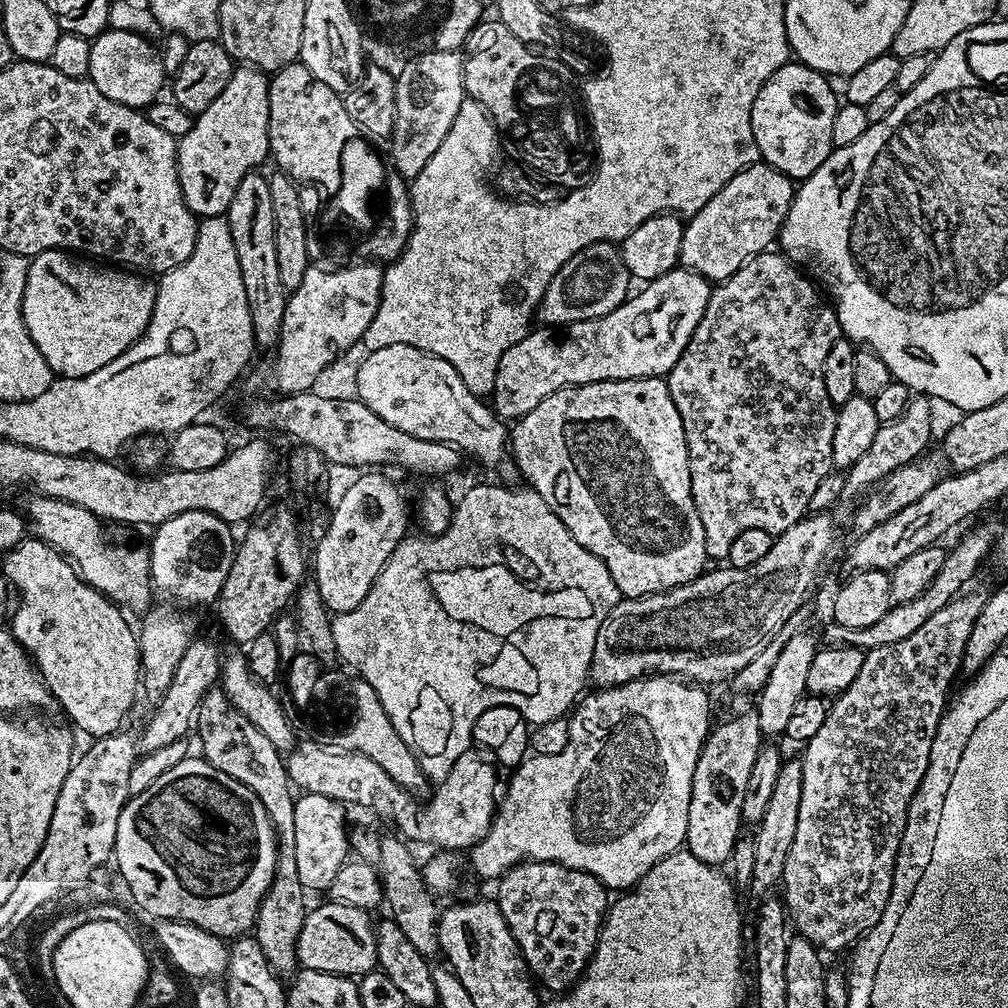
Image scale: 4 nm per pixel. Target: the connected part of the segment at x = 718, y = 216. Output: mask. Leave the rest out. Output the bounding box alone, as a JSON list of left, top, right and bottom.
[680,162,793,282]

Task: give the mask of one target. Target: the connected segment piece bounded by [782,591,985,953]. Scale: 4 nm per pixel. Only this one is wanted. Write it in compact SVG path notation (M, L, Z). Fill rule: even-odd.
M965 591L963 594L957 596L955 600L951 600L951 602L946 606L942 606L942 610L938 610L938 614L933 614L931 618L926 618L926 622L922 626L918 626L918 630L914 630L914 634L910 634L910 638L902 638L902 642L894 642L890 646L878 646L877 648L867 649L864 653L862 670L858 670L858 678L854 678L854 682L850 682L848 689L835 697L834 703L829 707L828 713L826 714L826 722L822 722L821 728L818 729L818 734L814 734L814 738L810 738L806 747L804 747L804 751L802 753L802 759L804 761L804 765L802 766L802 802L798 805L798 830L794 830L794 842L790 845L790 854L786 854L786 862L784 863L784 879L782 881L782 889L784 888L784 892L782 891L782 899L786 905L787 915L790 917L794 928L796 928L795 931L799 933L799 935L807 937L808 941L811 942L816 949L823 950L825 953L827 953L826 951L840 952L848 943L851 942L851 940L853 940L853 942L859 941L861 937L867 933L868 929L875 928L876 922L884 913L884 907L892 893L892 877L896 870L896 858L900 854L900 842L904 838L904 828L908 824L908 807L914 798L914 794L918 790L918 786L922 782L922 778L926 774L926 770L928 769L932 743L936 737L936 732L940 728L940 719L943 718L946 711L946 705L950 700L950 695L948 696L948 687L951 686L952 679L956 676L956 671L958 671L959 668L962 668L966 642L970 638L970 632L974 630L974 622L978 622L978 614L982 614L982 608L985 602L985 597L983 595L979 596L976 592L967 592L968 591Z

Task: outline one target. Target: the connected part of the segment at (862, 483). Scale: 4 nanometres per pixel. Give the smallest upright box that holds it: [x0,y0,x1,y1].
[840,394,933,501]

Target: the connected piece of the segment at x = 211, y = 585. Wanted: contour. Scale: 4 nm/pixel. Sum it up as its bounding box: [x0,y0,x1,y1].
[149,511,237,608]

